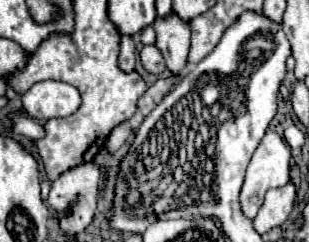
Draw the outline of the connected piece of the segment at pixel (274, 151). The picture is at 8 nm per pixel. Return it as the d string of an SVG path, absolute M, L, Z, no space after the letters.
M267 131L247 167L241 189L239 203L245 217L255 217L267 189L289 183L289 159L291 153L285 139L275 131Z

